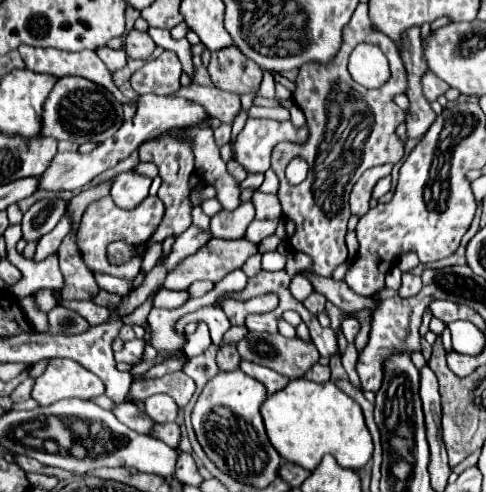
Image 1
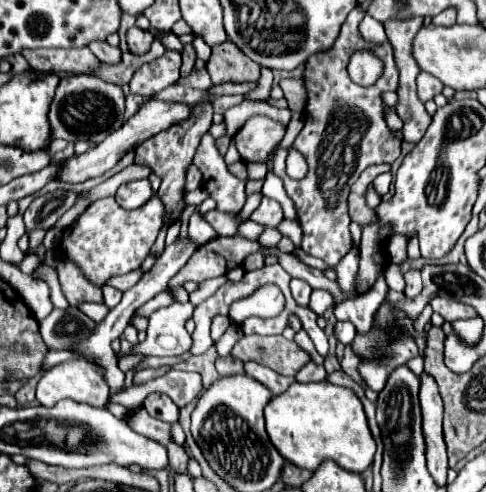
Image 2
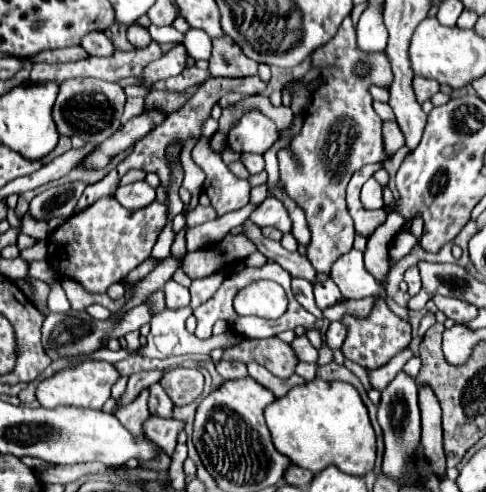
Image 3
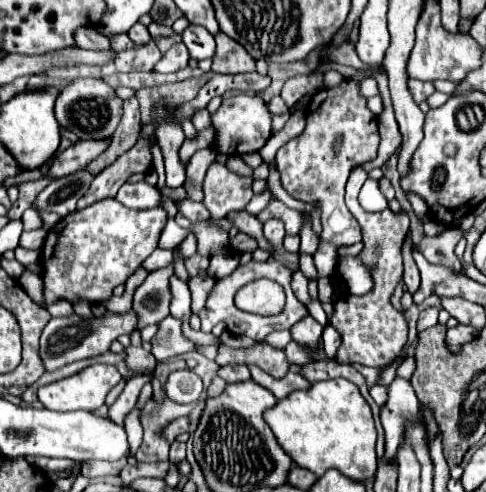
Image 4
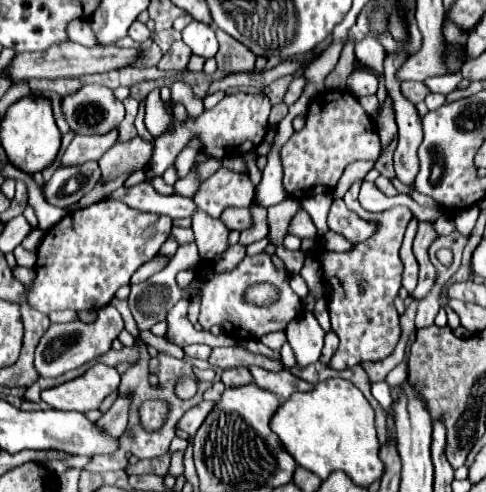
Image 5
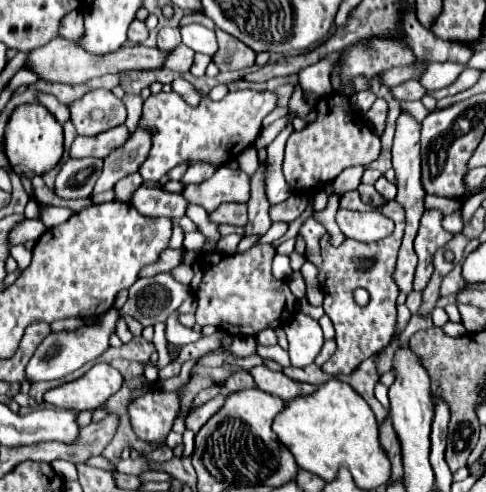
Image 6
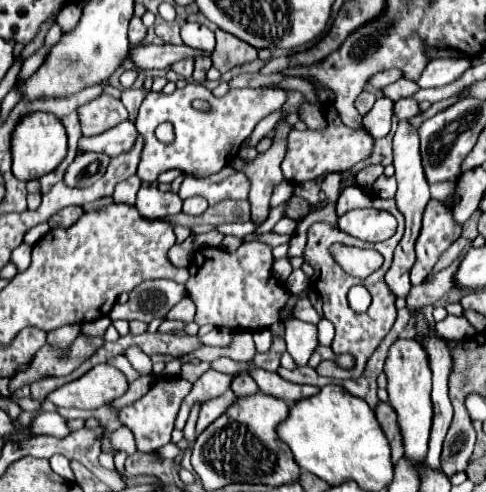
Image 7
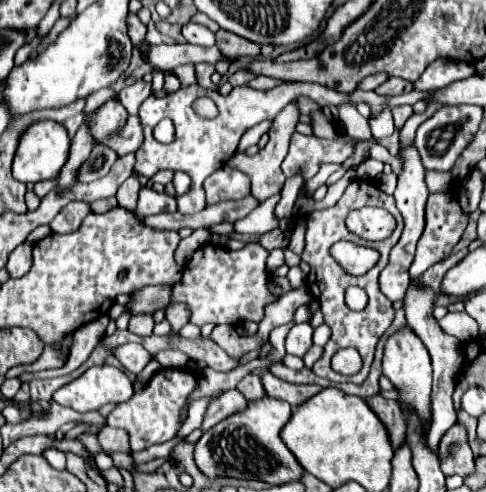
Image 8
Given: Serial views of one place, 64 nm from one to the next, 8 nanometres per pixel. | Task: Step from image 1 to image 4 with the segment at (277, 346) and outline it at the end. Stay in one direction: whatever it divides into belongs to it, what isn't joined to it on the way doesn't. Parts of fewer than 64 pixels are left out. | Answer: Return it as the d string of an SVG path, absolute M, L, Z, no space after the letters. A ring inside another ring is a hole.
M256 342L252 348L226 348L220 346L218 348L218 356L216 356L216 364L218 366L226 366L226 364L258 364L264 372L272 374L274 378L282 378L288 368L290 362L286 360L286 354L282 348L274 348L266 342Z

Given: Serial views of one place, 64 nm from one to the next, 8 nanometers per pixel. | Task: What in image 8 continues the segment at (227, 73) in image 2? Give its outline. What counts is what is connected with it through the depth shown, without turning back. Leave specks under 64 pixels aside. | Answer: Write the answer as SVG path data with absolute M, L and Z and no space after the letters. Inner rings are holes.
M224 30L216 32L216 46L222 54L222 60L218 60L218 64L216 64L216 72L220 72L222 76L228 72L230 62L234 62L238 58L256 58L260 54L258 44L250 44L250 40L244 40L244 38L240 38L232 32L224 32Z

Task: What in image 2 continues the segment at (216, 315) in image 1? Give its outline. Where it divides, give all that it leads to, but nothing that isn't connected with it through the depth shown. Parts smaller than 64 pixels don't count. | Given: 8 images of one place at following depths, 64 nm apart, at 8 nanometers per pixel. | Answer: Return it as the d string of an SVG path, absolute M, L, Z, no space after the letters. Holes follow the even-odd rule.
M216 316L216 318L212 320L212 340L218 342L218 338L226 332L228 326L230 326L230 320L228 320L226 316Z

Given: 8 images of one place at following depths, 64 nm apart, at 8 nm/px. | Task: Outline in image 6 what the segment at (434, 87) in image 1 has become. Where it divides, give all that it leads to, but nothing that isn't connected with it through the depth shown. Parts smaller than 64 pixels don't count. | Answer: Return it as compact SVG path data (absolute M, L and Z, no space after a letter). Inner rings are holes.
M408 80L400 86L394 86L392 92L400 102L404 102L404 100L422 100L424 94L426 94L426 88L422 88L422 84L418 80Z

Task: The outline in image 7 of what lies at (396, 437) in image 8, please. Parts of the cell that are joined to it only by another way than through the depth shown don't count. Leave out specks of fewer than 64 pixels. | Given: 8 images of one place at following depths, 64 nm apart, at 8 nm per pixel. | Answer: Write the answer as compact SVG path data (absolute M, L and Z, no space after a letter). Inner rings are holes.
M380 402L380 406L376 408L376 418L378 418L378 424L390 444L390 450L392 450L392 460L396 464L396 460L402 458L404 454L404 446L402 446L402 436L400 436L400 430L398 430L398 424L396 424L396 412L390 404L384 404Z

